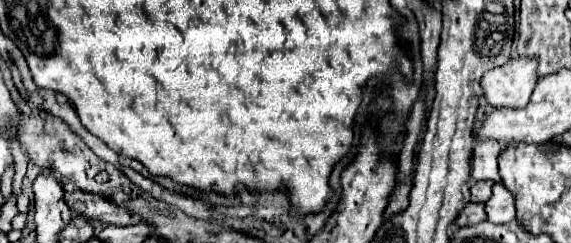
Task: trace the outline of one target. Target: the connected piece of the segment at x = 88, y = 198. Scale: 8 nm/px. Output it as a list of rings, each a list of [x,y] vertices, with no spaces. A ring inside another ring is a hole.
[[[73,193],[73,195],[65,195],[69,207],[73,207],[73,211],[81,213],[87,219],[99,219],[105,225],[137,225],[143,219],[139,215],[133,215],[131,211],[125,211],[123,207],[117,207],[115,203],[111,203],[109,199],[101,197],[101,195],[93,195],[93,193]]]

